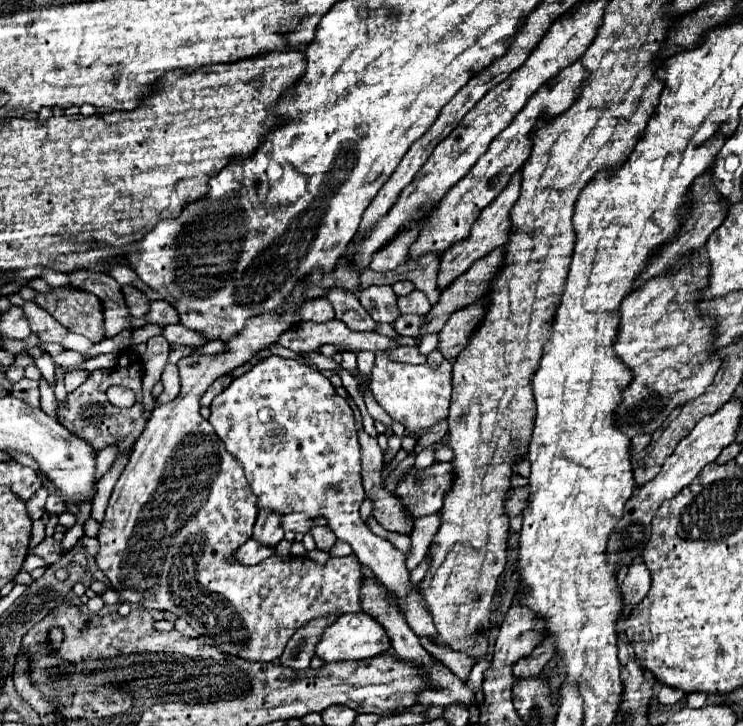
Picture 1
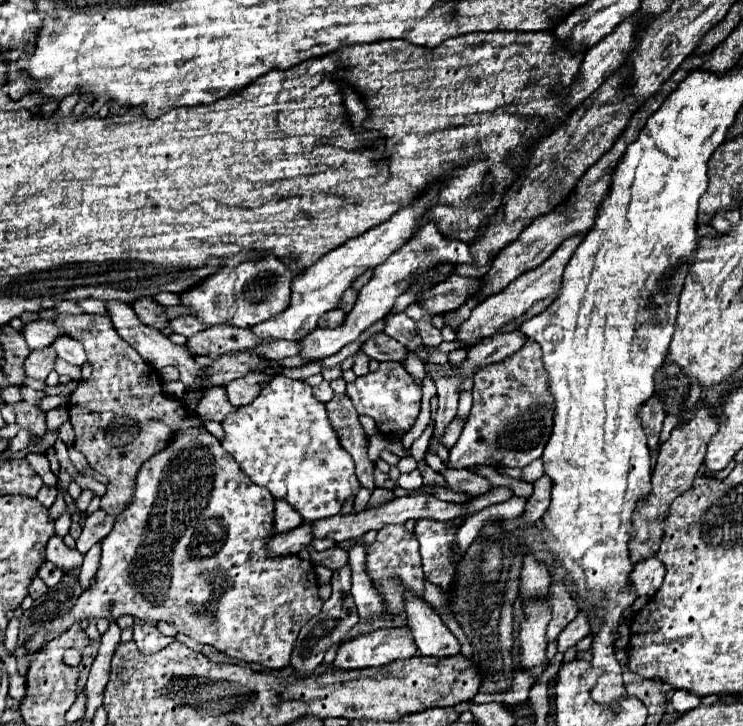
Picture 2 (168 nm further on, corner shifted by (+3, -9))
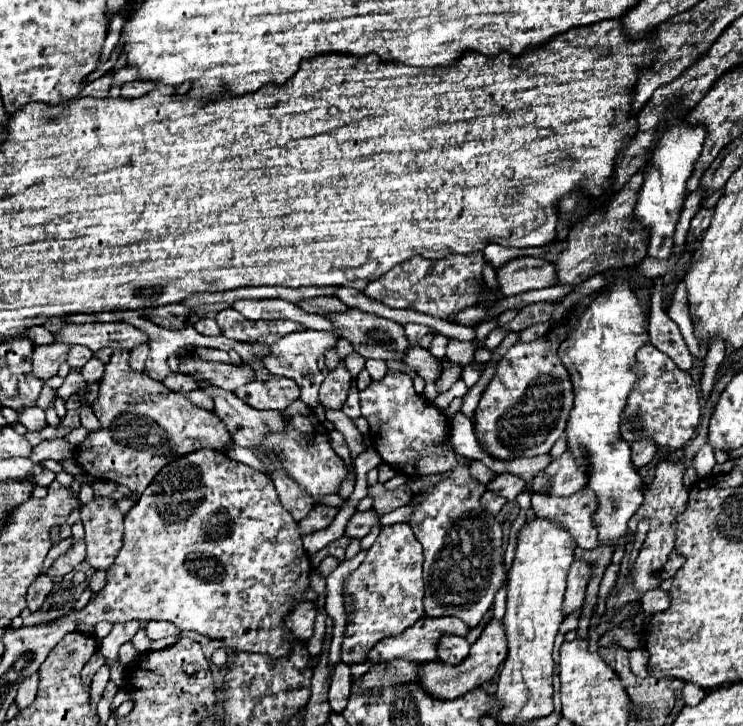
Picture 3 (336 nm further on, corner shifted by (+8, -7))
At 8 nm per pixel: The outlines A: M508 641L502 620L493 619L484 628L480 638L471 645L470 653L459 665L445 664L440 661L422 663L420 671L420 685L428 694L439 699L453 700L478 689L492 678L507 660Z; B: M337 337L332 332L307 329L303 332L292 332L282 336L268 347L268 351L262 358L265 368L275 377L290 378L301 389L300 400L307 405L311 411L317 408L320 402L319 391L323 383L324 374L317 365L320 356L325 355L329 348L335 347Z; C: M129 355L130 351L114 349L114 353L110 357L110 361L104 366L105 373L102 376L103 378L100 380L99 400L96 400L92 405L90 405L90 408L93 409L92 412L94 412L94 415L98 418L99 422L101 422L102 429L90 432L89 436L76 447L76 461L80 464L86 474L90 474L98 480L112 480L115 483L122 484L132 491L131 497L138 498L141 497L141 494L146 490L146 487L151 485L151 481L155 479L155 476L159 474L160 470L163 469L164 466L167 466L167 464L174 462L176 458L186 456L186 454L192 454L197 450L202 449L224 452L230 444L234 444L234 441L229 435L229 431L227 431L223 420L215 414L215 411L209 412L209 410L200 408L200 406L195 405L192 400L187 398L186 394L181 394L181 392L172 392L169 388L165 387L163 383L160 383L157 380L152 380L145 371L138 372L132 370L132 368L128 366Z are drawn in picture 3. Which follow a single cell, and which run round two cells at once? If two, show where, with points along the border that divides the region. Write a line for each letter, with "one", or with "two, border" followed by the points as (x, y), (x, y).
A: one
B: one
C: one

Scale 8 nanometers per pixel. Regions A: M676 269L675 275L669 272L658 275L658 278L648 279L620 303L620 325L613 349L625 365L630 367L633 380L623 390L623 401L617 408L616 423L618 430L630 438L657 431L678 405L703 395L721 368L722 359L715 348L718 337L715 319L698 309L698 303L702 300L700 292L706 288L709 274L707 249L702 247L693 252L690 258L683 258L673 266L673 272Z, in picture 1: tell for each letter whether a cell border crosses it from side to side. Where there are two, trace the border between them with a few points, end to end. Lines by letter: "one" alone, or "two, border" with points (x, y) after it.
A: one

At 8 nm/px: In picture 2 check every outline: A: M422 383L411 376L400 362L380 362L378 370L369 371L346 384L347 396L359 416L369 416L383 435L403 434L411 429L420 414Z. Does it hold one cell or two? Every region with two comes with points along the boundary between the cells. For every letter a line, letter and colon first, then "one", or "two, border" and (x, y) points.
A: one

